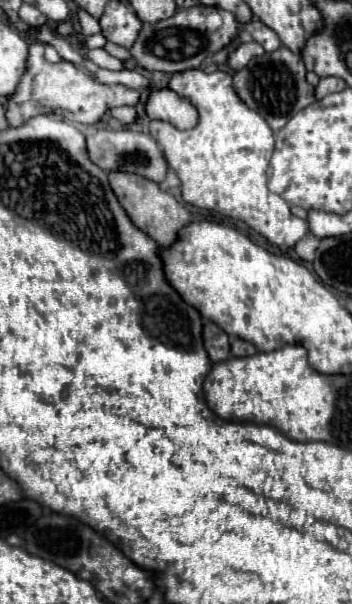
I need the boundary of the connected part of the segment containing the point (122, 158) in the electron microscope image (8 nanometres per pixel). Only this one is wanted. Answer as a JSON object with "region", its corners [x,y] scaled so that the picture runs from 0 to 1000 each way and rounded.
{"region":[[[276,215],[270,222],[247,225],[247,252],[253,265],[276,272],[298,285],[378,285],[395,291],[412,291],[435,301],[457,301],[474,285],[474,268],[446,242],[446,235],[406,219],[372,219],[372,215]]]}

